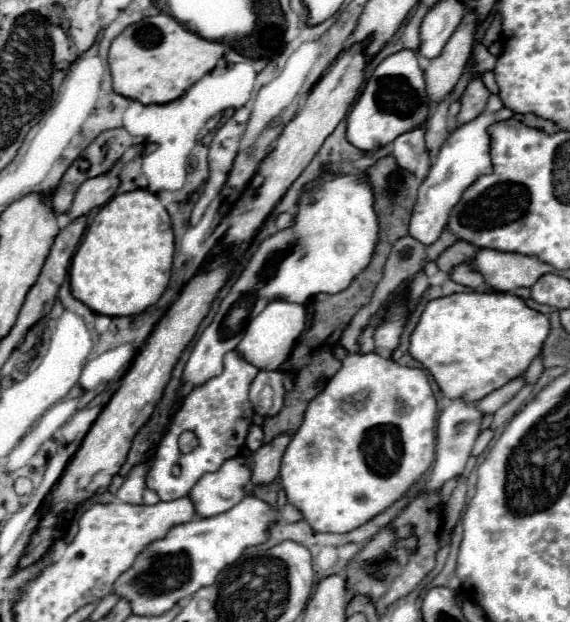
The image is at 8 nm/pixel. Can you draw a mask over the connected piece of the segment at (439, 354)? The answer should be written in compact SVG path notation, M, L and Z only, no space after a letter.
M460 292L430 300L420 316L418 326L410 338L410 356L418 360L436 380L440 390L450 400L464 400L474 404L490 392L502 388L506 382L522 376L530 362L540 354L542 344L550 332L550 318L530 306L516 294L508 292Z

